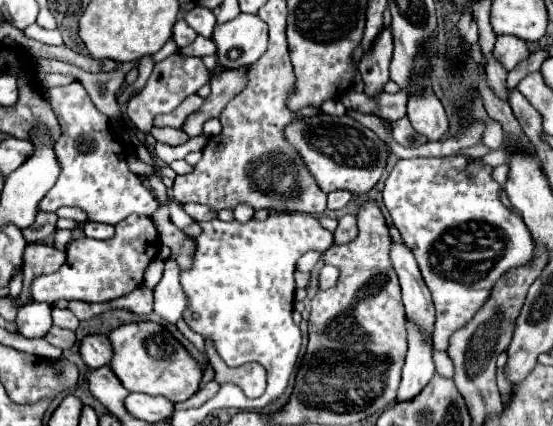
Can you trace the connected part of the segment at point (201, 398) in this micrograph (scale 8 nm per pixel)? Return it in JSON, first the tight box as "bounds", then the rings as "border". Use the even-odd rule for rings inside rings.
{"bounds":[175,380,219,410],"border":[[[211,380],[211,382],[207,382],[195,396],[191,396],[189,400],[185,400],[185,402],[181,402],[181,404],[175,404],[175,410],[187,410],[187,408],[201,406],[201,404],[205,404],[209,398],[213,398],[217,392],[219,392],[219,384]]]}

